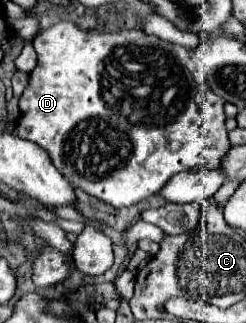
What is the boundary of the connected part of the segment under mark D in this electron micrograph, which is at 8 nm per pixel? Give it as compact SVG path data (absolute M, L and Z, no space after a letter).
M58 20L54 26L42 30L36 38L34 38L34 50L38 54L38 64L30 74L30 84L24 90L22 98L20 98L20 110L22 116L18 120L18 128L16 134L24 140L30 140L38 146L42 146L54 166L62 172L62 176L72 184L82 188L84 192L88 192L90 196L96 196L98 200L104 200L106 204L112 204L114 208L122 208L122 206L132 206L140 200L146 200L154 194L158 194L162 190L162 186L178 172L186 170L186 168L196 168L202 166L202 158L206 154L206 168L218 168L220 160L228 154L230 150L230 140L228 140L228 130L224 126L224 100L218 100L218 96L214 96L210 90L202 92L198 90L198 84L194 82L192 72L188 70L186 64L190 64L190 52L184 46L172 44L172 42L164 42L156 36L144 34L142 30L112 30L112 32L82 32L74 26L74 22L70 20Z

